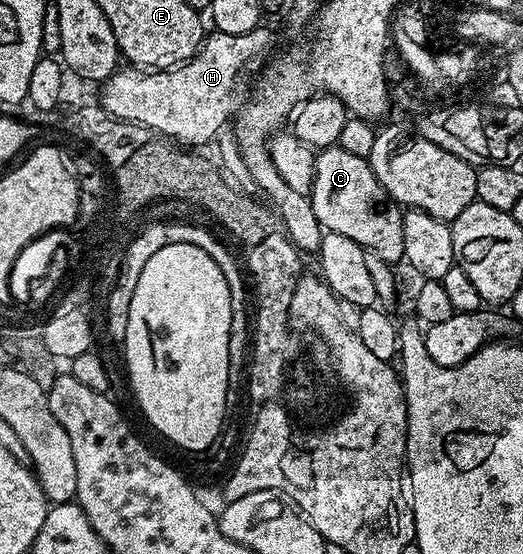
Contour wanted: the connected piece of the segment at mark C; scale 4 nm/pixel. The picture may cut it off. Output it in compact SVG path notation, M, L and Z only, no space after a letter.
M344 146L322 149L315 158L315 177L309 193L310 215L317 218L324 232L353 238L364 252L377 254L386 264L395 266L405 254L405 230L400 205L377 182L370 159L358 156Z

